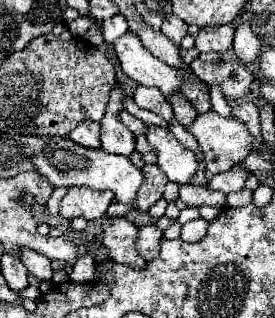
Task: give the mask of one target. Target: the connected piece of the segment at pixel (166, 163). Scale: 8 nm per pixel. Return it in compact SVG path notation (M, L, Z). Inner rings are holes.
M147 123L147 139L157 149L157 165L167 179L179 185L191 183L191 177L197 171L197 159L193 151L185 149L165 127Z

